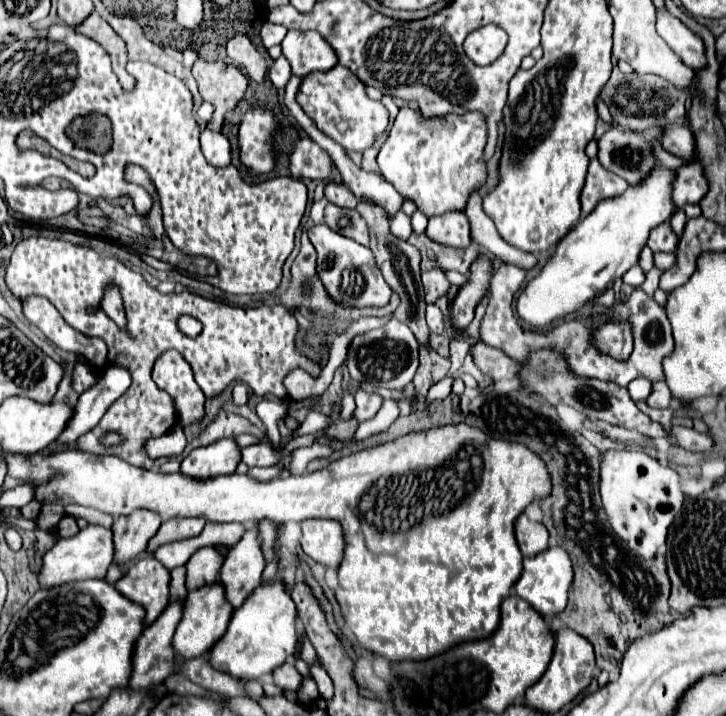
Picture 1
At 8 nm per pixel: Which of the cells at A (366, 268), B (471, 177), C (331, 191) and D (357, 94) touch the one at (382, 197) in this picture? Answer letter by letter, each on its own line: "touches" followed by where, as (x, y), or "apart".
A: apart
B: touches (392, 185)
C: touches (350, 190)
D: touches (315, 122)

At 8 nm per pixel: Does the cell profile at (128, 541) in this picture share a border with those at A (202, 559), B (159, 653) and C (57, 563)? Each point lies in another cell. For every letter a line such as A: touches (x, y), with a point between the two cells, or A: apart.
A: apart
B: apart
C: touches (112, 544)

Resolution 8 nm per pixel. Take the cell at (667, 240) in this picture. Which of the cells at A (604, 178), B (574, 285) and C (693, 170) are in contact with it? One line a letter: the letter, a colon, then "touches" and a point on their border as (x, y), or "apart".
A: apart
B: touches (652, 230)
C: apart

